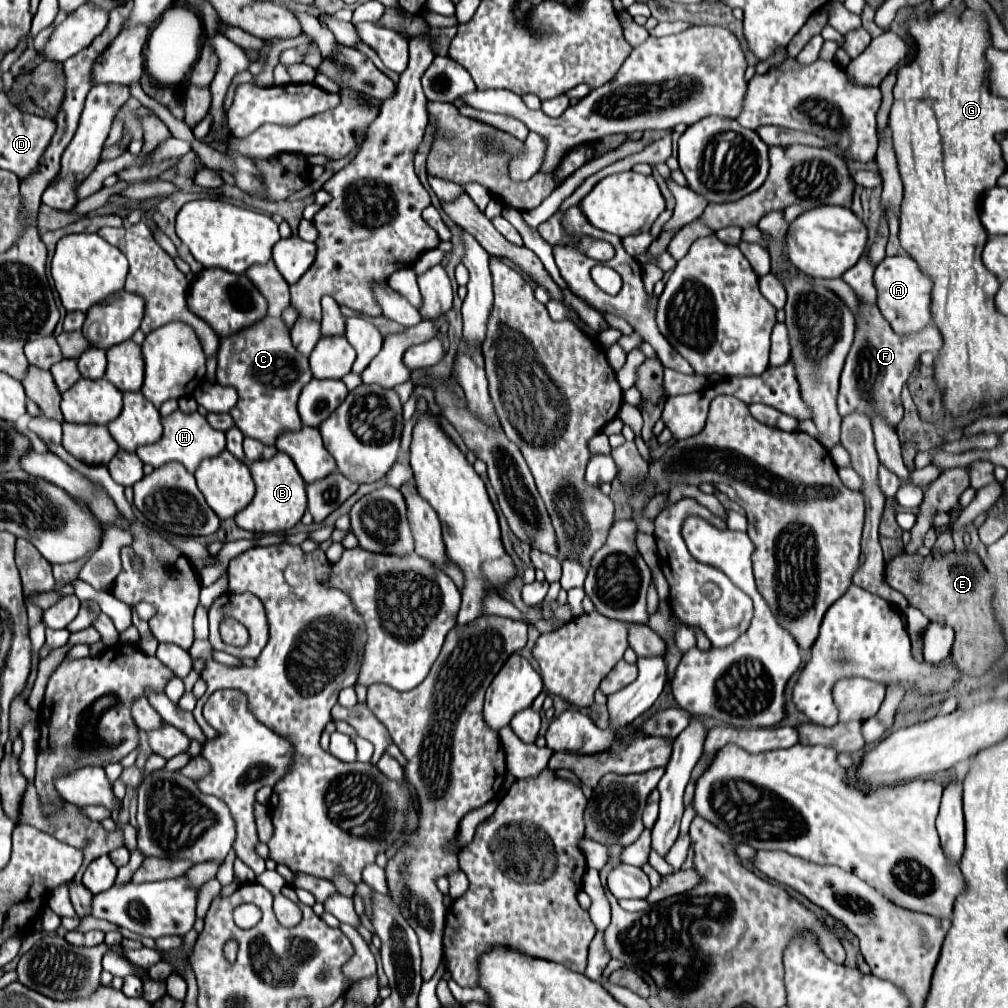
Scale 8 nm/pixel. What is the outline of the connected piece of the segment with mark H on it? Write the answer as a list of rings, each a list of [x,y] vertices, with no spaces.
[[[175,410],[173,414],[163,418],[163,436],[155,444],[137,448],[137,456],[141,458],[143,464],[151,464],[153,468],[159,468],[167,462],[181,462],[187,468],[187,472],[193,474],[205,458],[215,458],[223,450],[225,450],[225,434],[211,428],[205,416],[201,416],[199,412],[185,414],[181,410]]]

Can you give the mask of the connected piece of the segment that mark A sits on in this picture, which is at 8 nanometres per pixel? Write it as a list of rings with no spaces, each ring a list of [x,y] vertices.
[[[885,256],[883,262],[875,268],[875,286],[877,286],[877,304],[885,320],[891,324],[893,332],[909,336],[921,332],[925,326],[933,324],[931,314],[931,290],[933,280],[921,272],[911,256]]]

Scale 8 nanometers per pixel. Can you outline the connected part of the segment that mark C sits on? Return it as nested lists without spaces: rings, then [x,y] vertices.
[[[267,316],[249,328],[221,338],[217,354],[217,382],[233,386],[239,392],[233,420],[243,436],[273,446],[283,432],[297,432],[301,428],[297,398],[311,378],[309,362],[293,348],[289,330],[281,318]]]

